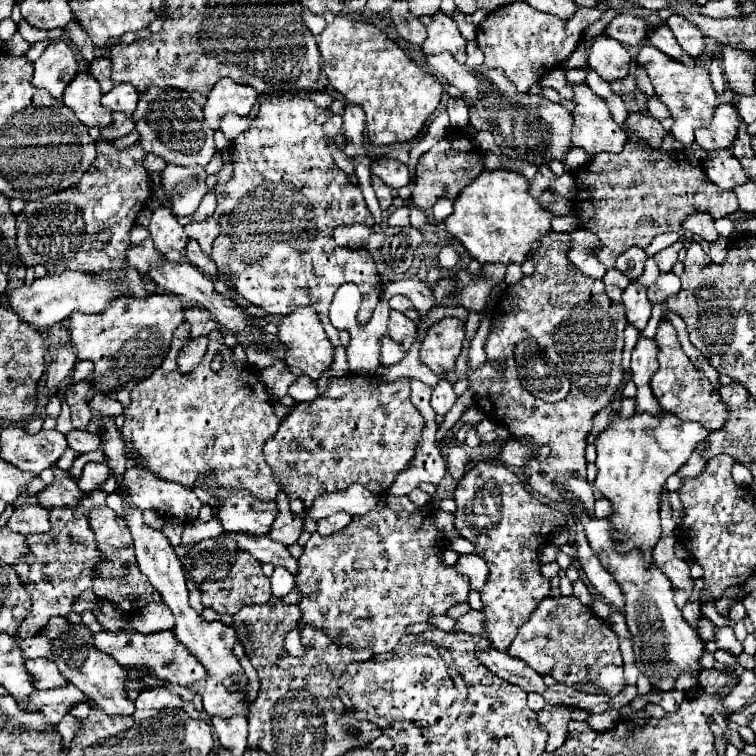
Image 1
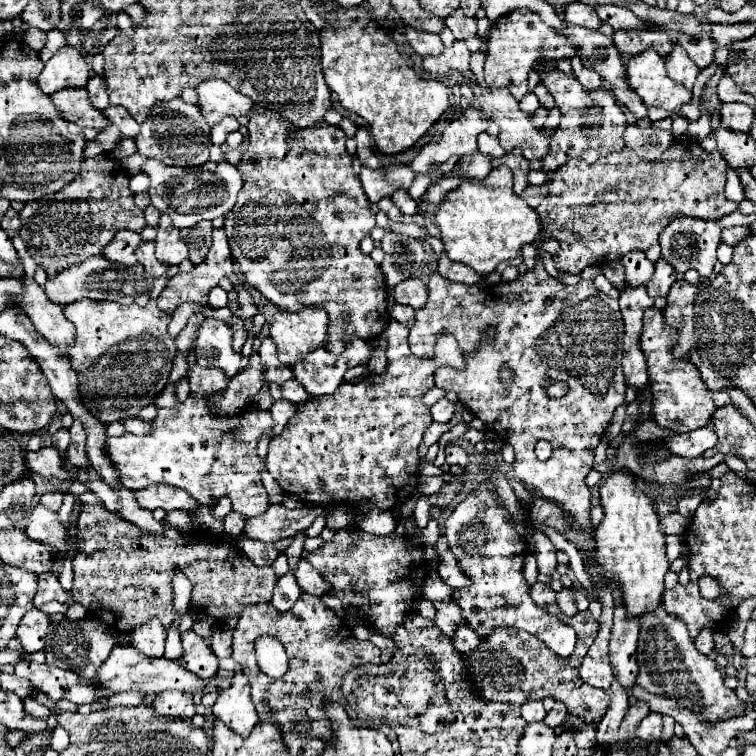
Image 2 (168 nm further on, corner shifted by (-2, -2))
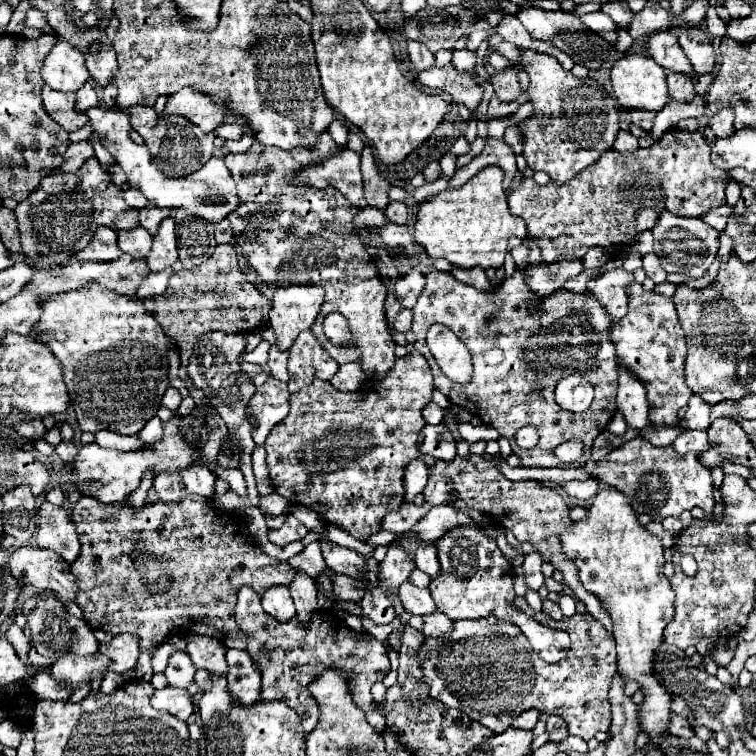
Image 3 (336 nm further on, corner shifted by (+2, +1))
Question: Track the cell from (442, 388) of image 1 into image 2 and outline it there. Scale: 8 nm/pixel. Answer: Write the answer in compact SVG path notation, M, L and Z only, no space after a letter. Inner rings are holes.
M440 399L438 403L432 405L432 419L438 423L448 423L452 419L454 405L448 399Z

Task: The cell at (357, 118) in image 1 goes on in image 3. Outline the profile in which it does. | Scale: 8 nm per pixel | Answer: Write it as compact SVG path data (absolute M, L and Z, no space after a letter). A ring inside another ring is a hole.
M364 146L364 150L362 150L362 176L364 176L364 196L366 196L368 206L386 208L386 204L390 202L388 188L392 188L392 186L388 180L384 180L380 176L370 146Z

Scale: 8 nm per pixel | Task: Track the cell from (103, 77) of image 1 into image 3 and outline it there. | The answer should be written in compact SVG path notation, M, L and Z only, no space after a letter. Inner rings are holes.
M86 82L78 92L76 92L76 110L78 112L86 112L88 108L96 106L98 104L98 94L96 94L96 88Z

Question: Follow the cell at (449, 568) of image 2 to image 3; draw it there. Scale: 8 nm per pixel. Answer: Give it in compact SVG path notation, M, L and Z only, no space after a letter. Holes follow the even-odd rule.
M434 544L424 546L424 548L420 546L414 554L414 562L416 562L416 568L426 572L430 578L440 574L440 562L438 562L438 556L434 554Z

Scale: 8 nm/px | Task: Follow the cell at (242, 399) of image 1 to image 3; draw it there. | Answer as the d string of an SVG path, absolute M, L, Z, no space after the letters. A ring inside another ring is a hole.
M174 412L174 416L162 424L164 436L152 446L120 452L120 450L106 450L98 446L96 442L84 444L76 456L76 474L72 476L72 484L86 496L94 496L102 504L114 504L122 502L130 492L134 492L140 486L140 480L144 472L164 472L164 470L182 470L184 466L192 466L196 462L194 448L188 444L184 434L180 432L182 416Z

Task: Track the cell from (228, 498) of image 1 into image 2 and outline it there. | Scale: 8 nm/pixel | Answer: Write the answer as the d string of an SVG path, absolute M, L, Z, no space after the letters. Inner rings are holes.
M270 505L266 513L246 521L244 535L250 539L272 543L306 531L314 519L316 519L316 509L312 507L290 511L284 505Z

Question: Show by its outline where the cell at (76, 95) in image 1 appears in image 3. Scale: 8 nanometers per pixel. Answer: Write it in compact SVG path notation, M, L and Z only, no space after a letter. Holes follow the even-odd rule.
M44 86L42 102L44 102L44 110L50 114L50 118L56 120L68 132L88 124L88 116L82 112L76 112L76 108L74 108L76 106L74 92L56 92L56 90L50 90L48 86Z

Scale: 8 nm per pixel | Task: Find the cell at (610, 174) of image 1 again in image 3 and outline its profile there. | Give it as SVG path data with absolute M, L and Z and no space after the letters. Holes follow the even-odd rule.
M668 130L650 148L638 148L636 152L628 154L620 154L614 148L606 150L598 162L580 170L576 178L562 186L556 182L550 182L548 186L538 186L534 184L534 178L524 178L522 184L508 196L508 206L512 214L524 218L528 234L542 250L544 262L556 262L560 254L582 258L592 246L600 246L616 254L618 250L628 246L632 238L636 238L644 230L652 230L664 210L670 210L678 216L702 216L704 212L726 204L726 182L728 174L714 168L710 162L710 142L706 136L702 136L702 132Z

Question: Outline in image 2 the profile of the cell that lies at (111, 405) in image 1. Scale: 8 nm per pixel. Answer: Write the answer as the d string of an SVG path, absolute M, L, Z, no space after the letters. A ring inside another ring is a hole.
M128 419L128 421L124 423L124 427L126 427L128 433L134 433L134 435L144 435L144 433L150 433L150 431L152 431L150 421L144 423L142 419Z

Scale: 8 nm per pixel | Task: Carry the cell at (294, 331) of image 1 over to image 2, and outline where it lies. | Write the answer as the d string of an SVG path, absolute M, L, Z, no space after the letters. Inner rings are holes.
M320 307L302 311L278 311L270 323L270 337L278 347L278 359L294 365L312 349L324 345L328 329L328 313Z

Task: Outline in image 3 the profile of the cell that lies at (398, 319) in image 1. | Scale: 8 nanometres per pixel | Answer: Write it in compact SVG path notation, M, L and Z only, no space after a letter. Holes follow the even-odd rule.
M412 350L404 358L396 358L394 368L382 380L368 382L366 388L356 390L356 392L340 392L330 382L312 382L312 386L304 386L304 390L300 390L300 392L290 396L290 414L280 424L276 424L270 430L270 434L266 438L266 444L264 444L266 446L266 464L268 464L268 472L270 472L270 480L272 480L274 490L282 498L286 498L290 504L308 506L310 510L318 512L326 522L340 526L342 530L346 530L348 534L352 534L358 540L366 540L370 534L378 532L384 514L388 510L398 508L404 502L404 468L406 468L406 464L410 460L418 458L418 454L420 454L420 450L418 450L418 436L420 436L420 430L426 426L424 418L422 418L422 408L430 402L432 390L434 390L434 384L432 384L430 366L428 366L426 358L422 354L418 354L416 350Z

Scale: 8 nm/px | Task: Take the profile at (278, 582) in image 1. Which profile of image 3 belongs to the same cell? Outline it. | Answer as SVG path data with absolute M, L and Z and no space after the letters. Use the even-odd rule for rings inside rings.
M272 586L272 588L268 588L264 592L264 596L262 596L262 608L280 622L286 622L286 620L292 618L292 614L296 614L294 600L290 596L288 586Z

